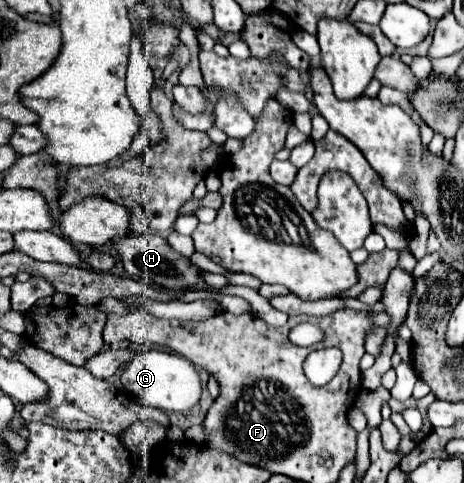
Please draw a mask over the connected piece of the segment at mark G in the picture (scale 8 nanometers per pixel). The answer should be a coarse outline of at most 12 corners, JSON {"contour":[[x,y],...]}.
{"contour":[[144,351],[122,371],[142,405],[186,411],[200,399],[194,365]]}

